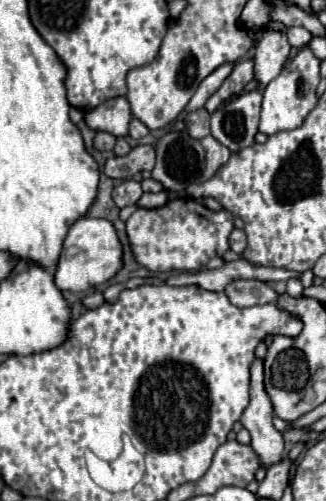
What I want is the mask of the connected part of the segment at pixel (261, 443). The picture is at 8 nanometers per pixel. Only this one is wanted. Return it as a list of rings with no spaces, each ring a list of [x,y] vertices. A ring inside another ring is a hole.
[[[259,358],[251,364],[251,402],[241,416],[241,424],[249,430],[251,448],[263,468],[283,460],[283,436],[273,426],[273,404],[263,386],[263,362]]]

